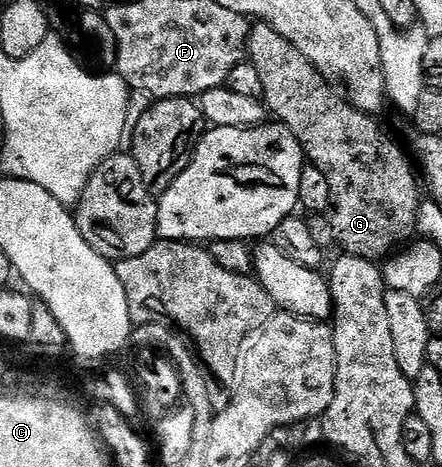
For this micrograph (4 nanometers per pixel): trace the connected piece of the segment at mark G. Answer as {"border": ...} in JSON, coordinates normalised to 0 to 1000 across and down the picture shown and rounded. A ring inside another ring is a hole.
{"border":[[[577,47],[568,56],[561,133],[579,139],[579,158],[597,182],[590,214],[600,221],[604,240],[674,296],[686,334],[715,362],[724,362],[733,379],[742,379],[742,405],[751,405],[751,441],[742,467],[758,522],[767,531],[774,527],[771,535],[785,546],[848,559],[871,557],[912,525],[925,522],[946,493],[950,383],[921,325],[912,317],[910,325],[855,274],[857,257],[848,248],[826,246],[785,212],[776,212],[710,146],[706,131],[697,131],[697,122],[688,122],[688,113],[679,113],[679,105],[670,105],[661,88],[652,88],[652,79],[633,79],[633,71],[624,71],[602,49]]]}

